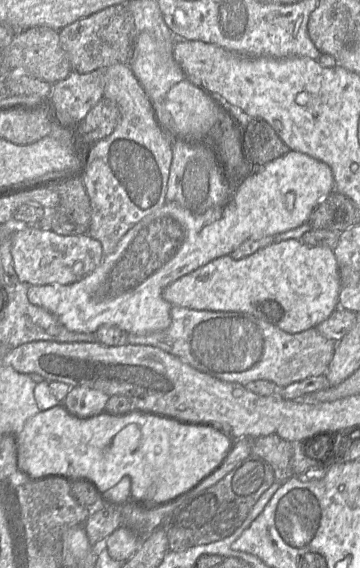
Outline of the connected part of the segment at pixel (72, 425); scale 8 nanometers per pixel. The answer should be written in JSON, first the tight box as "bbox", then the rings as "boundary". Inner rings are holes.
{"bbox":[16,403,230,501],"boundary":[[[62,403],[30,417],[22,431],[17,434],[16,443],[17,467],[31,480],[45,474],[86,477],[95,483],[99,493],[102,494],[115,486],[123,477],[128,476],[131,479],[130,493],[136,497],[145,497],[148,487],[155,485],[153,497],[155,501],[170,500],[195,487],[223,463],[230,448],[228,437],[222,430],[184,426],[136,410],[122,416],[114,416],[104,411],[93,417],[79,418],[72,415]],[[129,424],[140,427],[139,446],[130,456],[116,455],[112,451],[112,441]]]}

